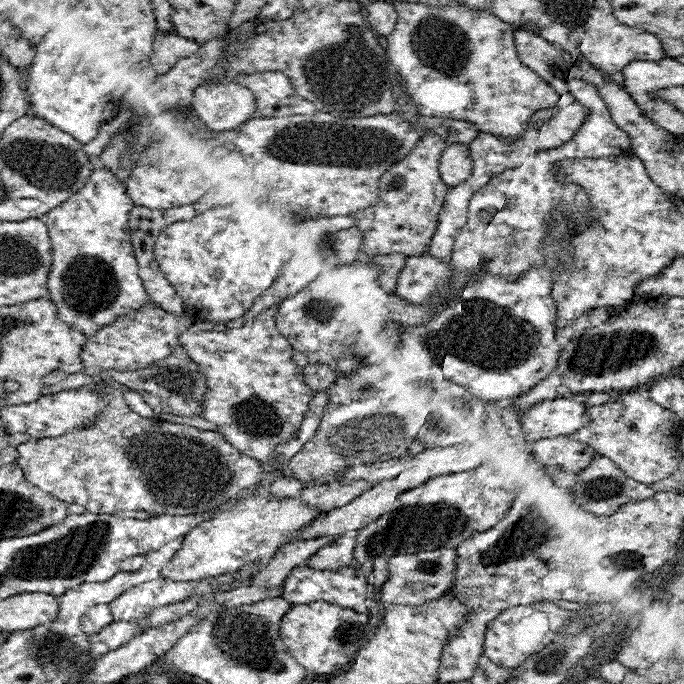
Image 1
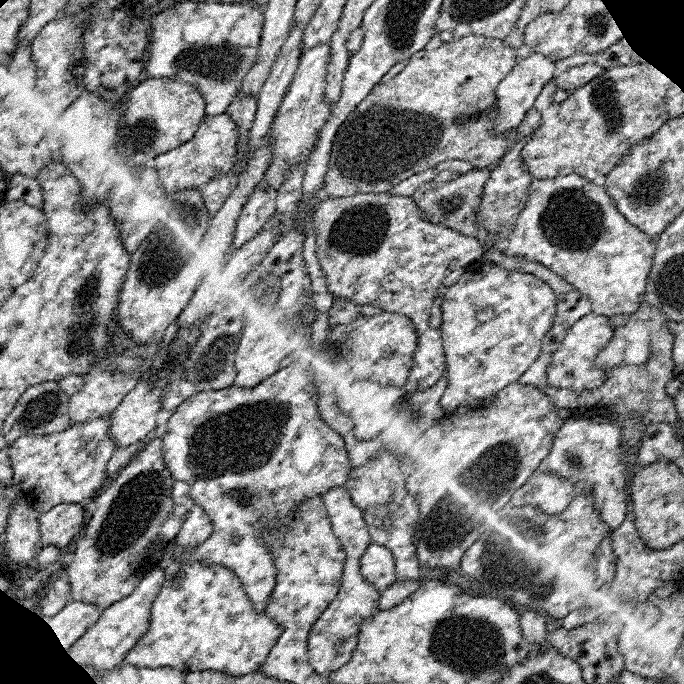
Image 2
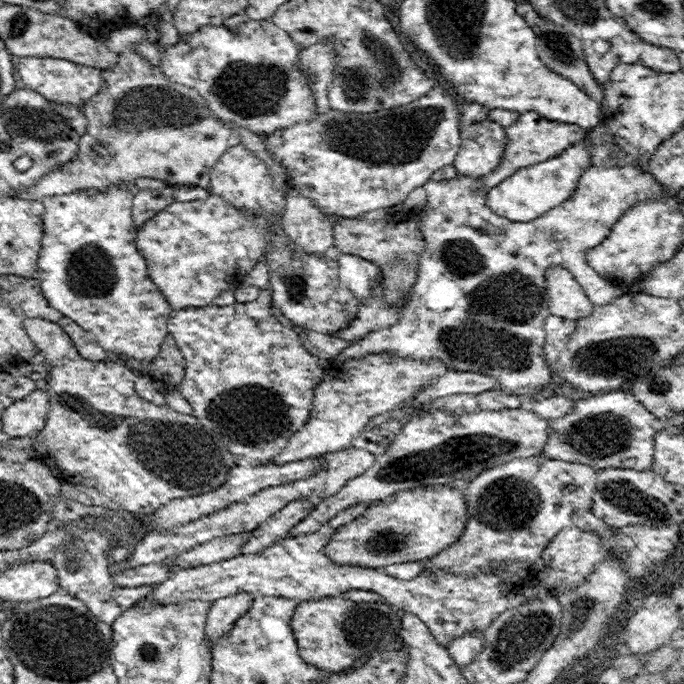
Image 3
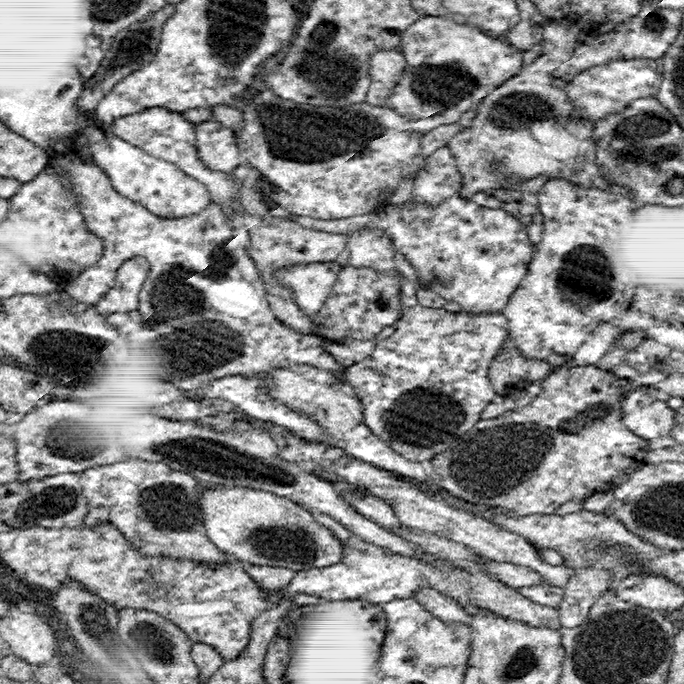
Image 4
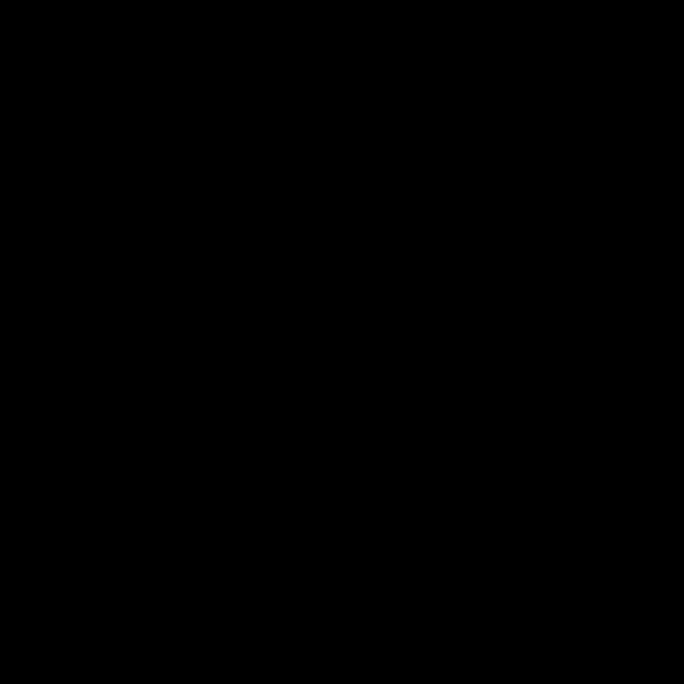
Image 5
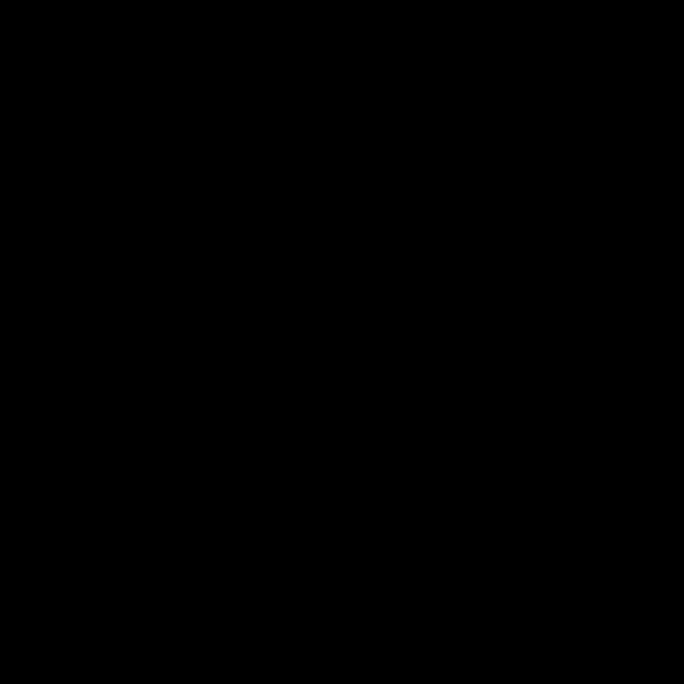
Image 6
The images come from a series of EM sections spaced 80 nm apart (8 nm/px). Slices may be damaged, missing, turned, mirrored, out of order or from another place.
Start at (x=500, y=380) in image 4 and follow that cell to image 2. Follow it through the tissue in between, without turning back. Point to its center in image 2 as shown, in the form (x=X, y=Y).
(x=454, y=205)

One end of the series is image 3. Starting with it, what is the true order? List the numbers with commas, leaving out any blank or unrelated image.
3, 4, 2, 1

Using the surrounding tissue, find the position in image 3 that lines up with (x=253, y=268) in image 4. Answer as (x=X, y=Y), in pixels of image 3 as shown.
(x=422, y=263)

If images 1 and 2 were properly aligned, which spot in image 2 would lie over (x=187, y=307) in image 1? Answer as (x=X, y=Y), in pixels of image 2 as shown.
(x=486, y=268)

